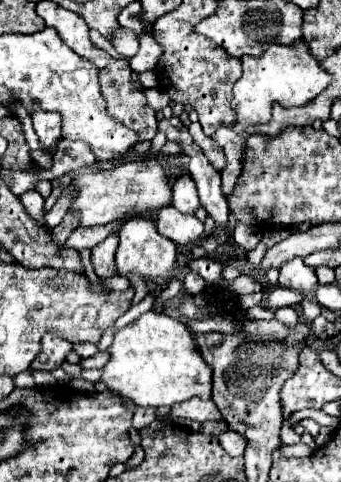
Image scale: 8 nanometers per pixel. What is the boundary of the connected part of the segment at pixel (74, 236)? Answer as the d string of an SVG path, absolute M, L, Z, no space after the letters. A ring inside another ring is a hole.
M112 222L112 224L106 224L106 226L92 226L92 228L80 226L80 228L76 228L76 230L70 234L70 238L66 240L64 248L74 248L74 250L92 248L94 244L98 244L98 242L102 242L106 236L110 236L116 228L118 228L118 222Z

